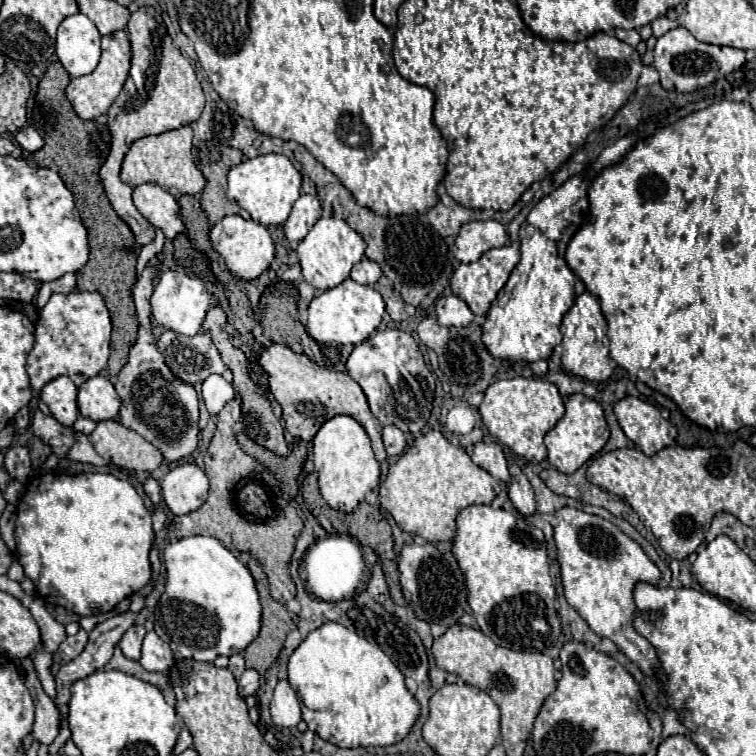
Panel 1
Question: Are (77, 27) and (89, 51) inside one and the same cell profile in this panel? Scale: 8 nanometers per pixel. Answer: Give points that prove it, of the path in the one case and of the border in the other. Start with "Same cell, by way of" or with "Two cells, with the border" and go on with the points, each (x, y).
Same cell, by way of (85, 47)

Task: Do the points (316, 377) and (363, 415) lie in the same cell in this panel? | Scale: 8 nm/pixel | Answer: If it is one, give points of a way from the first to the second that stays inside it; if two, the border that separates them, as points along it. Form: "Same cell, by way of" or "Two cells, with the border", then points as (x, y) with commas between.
Same cell, by way of (344, 391)

